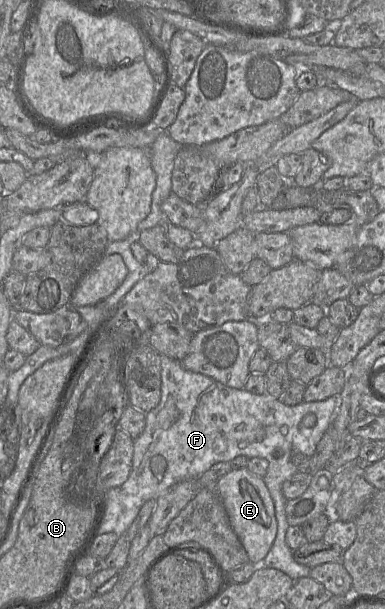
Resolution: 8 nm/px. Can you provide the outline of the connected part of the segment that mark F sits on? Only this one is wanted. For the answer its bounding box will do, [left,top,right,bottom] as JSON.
[95,355,339,580]

